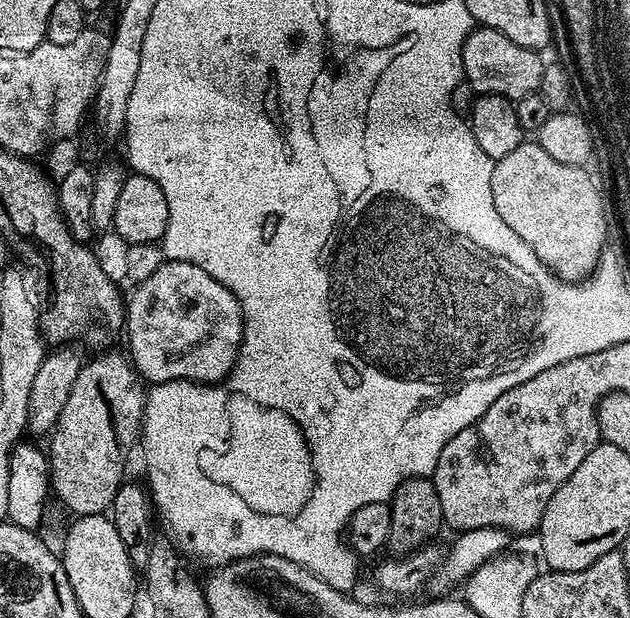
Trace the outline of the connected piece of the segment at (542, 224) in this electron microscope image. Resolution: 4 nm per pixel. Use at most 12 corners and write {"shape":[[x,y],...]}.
{"shape":[[524,141],[494,160],[501,221],[567,281],[603,256],[582,166]]}

